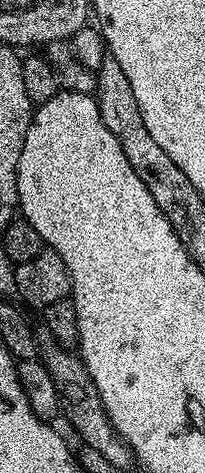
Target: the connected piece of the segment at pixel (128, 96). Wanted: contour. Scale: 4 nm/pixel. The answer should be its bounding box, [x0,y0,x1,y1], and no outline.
[93,55,187,207]

